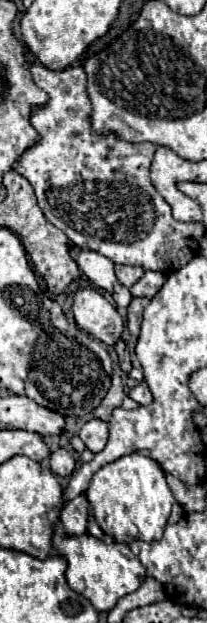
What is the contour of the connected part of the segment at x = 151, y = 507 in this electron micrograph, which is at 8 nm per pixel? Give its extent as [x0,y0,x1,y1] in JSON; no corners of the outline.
[86,452,174,544]

